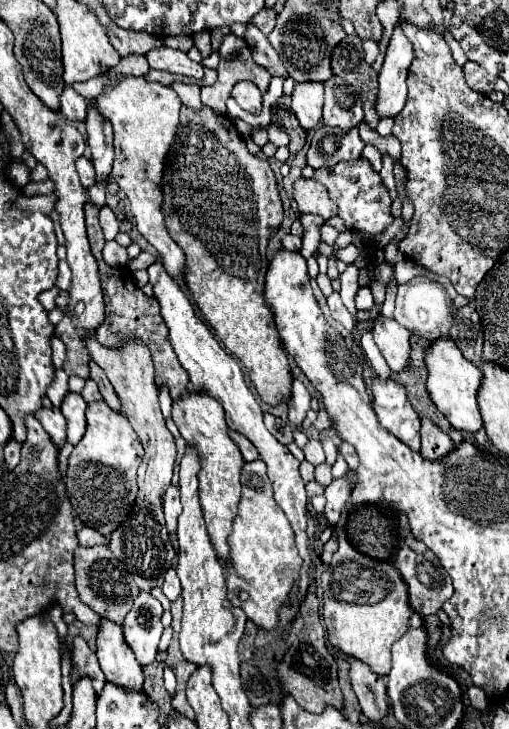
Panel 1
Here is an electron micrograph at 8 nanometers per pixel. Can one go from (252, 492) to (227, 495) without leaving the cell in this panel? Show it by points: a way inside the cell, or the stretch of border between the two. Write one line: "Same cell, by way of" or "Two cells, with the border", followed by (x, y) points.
Two cells, with the border (226, 568), (232, 567), (228, 539), (232, 534), (232, 525), (239, 511), (242, 496), (241, 472), (245, 463)

